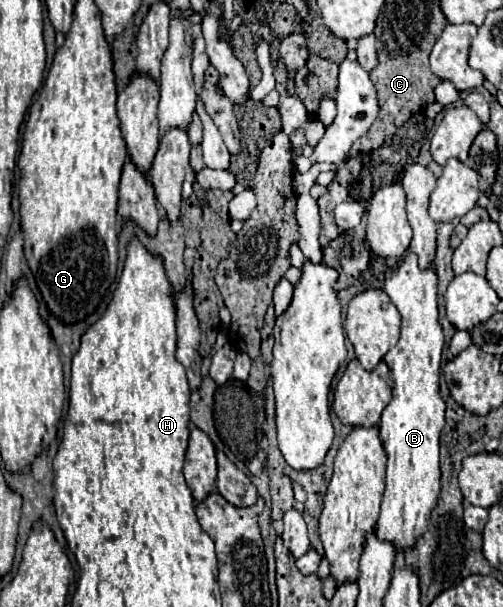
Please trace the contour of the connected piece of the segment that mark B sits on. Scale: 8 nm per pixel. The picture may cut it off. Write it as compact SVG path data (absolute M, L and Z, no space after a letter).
M405 251L393 261L383 289L399 309L403 325L395 349L389 349L385 355L385 363L391 369L393 397L379 421L387 451L387 477L375 529L379 539L391 541L397 551L405 551L425 533L429 513L439 495L439 433L445 425L445 401L439 395L439 365L445 337L437 315L437 273L433 267L421 269L413 251Z

